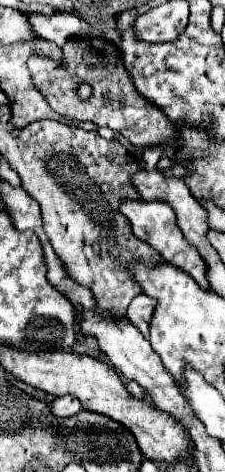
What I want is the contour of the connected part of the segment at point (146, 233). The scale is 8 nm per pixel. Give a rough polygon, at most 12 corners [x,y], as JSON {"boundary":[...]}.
{"boundary":[[123,200],[133,234],[201,288],[205,262],[161,200]]}

